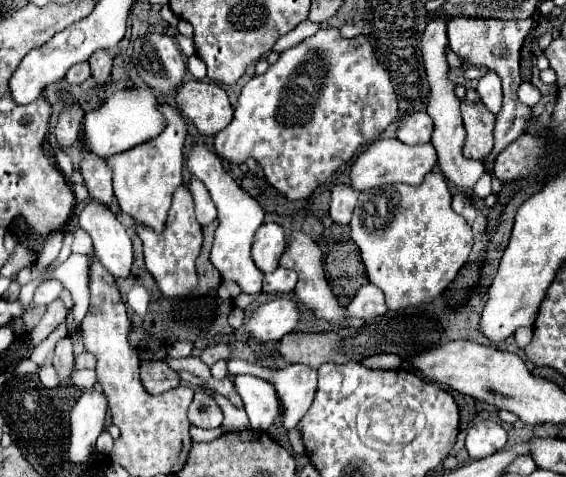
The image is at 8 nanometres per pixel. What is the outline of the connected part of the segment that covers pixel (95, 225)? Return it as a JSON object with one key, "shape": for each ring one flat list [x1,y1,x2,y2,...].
{"shape":[[90,200,78,214,78,226,92,238,94,256,116,278,128,276,132,266,132,240,112,210]]}

